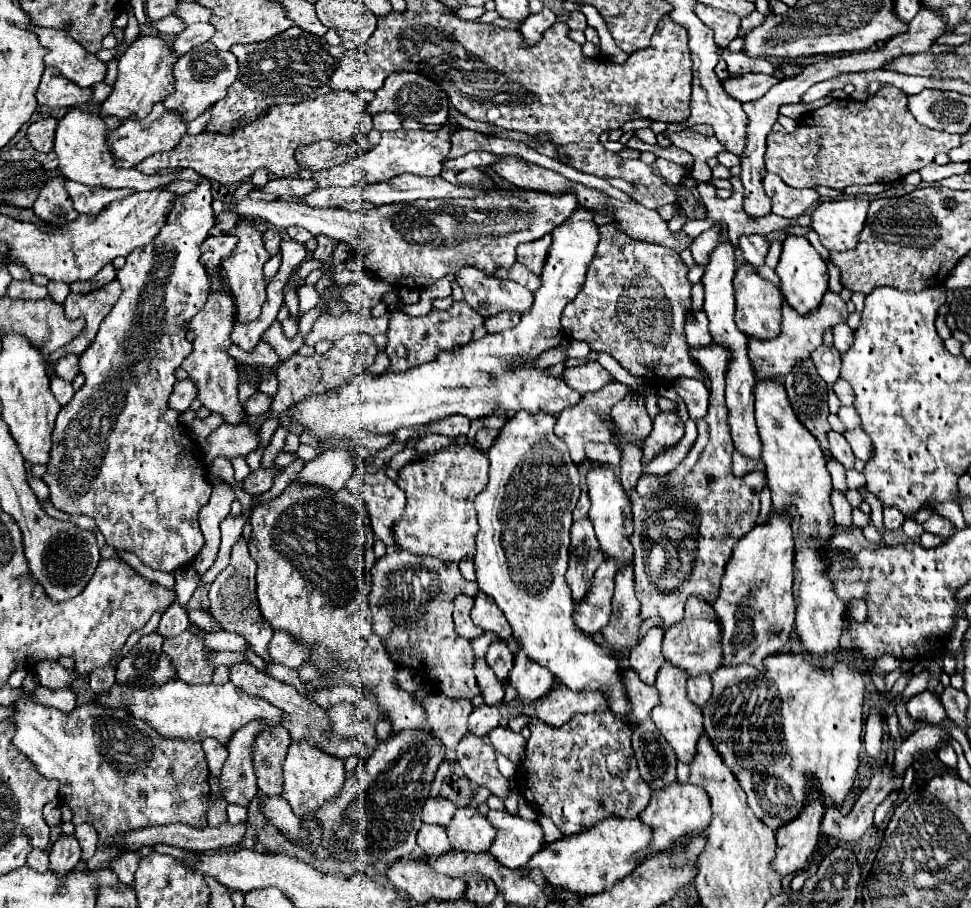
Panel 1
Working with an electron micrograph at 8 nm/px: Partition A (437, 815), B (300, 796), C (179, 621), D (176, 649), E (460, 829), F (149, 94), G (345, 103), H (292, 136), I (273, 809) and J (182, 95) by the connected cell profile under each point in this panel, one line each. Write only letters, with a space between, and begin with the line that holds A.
A
B
C
D
E
F
G H
I
J

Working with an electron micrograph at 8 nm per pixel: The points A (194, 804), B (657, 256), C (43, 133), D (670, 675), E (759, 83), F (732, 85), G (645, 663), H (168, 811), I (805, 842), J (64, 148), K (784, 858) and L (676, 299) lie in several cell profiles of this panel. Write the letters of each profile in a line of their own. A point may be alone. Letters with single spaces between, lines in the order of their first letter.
A H
B L
C
D
E F
G
I K
J

